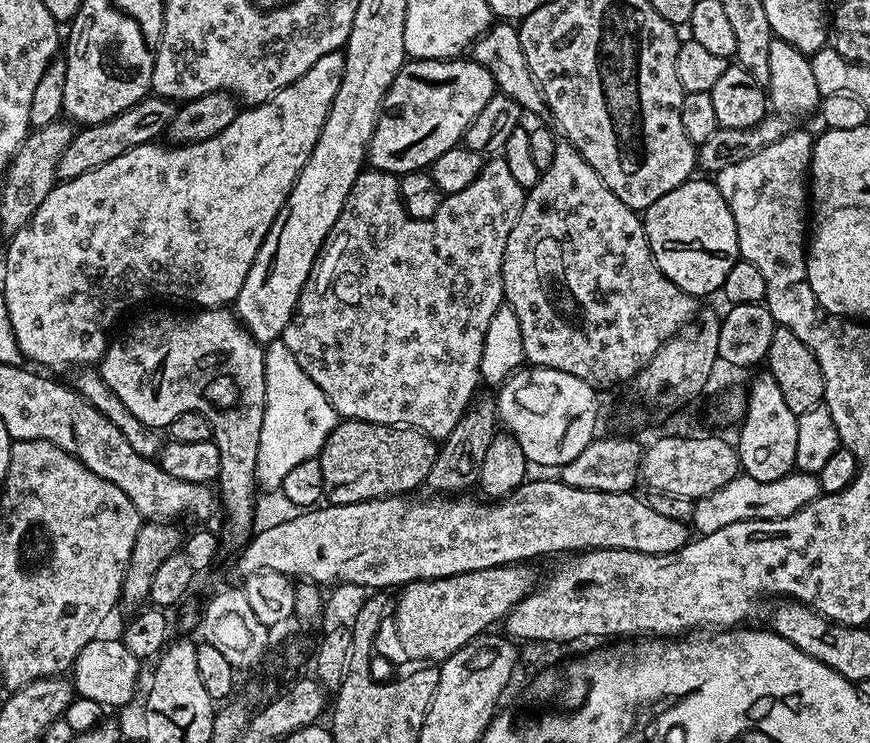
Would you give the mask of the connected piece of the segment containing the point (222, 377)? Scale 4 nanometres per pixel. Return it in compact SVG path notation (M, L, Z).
M227 307L202 308L193 313L193 316L175 316L172 312L164 312L161 316L148 316L138 321L125 334L124 341L113 339L109 343L98 371L106 386L126 402L126 410L154 429L163 429L174 422L174 418L187 412L197 412L206 417L212 427L212 439L222 454L218 481L218 504L222 512L224 508L222 540L225 545L243 546L253 535L252 519L256 516L258 442L262 434L266 394L264 348L236 319L235 311Z

